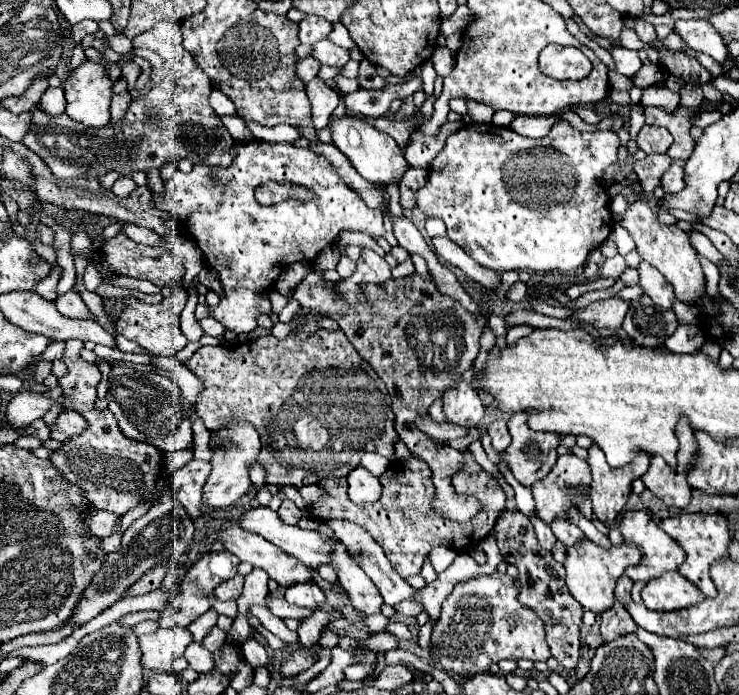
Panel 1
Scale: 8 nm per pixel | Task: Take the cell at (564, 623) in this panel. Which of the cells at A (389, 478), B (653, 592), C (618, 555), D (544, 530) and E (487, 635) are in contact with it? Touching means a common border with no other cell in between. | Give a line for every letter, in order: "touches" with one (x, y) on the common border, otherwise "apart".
A: touches (496, 518)
B: apart
C: touches (570, 591)
D: touches (537, 538)
E: touches (537, 615)

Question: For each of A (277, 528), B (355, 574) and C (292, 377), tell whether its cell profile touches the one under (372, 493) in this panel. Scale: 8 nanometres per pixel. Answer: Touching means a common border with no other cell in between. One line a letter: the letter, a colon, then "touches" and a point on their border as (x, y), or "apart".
A: apart
B: apart
C: touches (351, 470)

